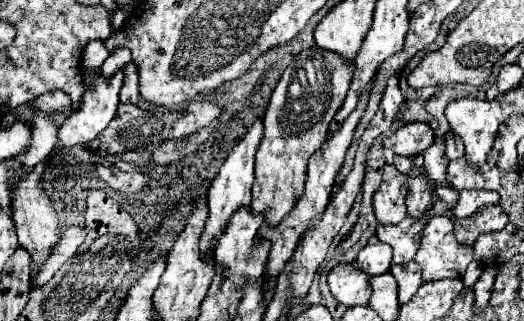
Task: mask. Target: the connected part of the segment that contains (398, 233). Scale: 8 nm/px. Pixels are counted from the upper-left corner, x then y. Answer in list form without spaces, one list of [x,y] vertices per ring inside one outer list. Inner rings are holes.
[[[409,217],[397,225],[379,225],[377,237],[393,247],[393,263],[409,263]]]

